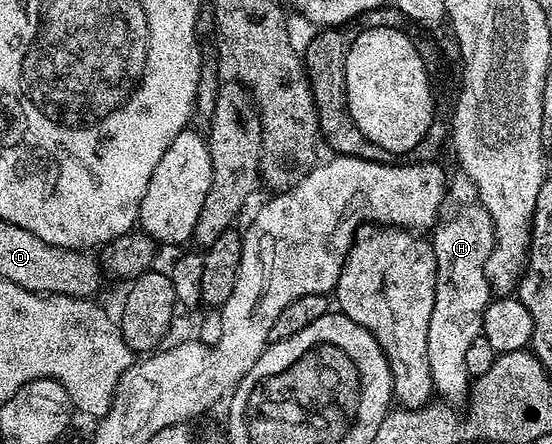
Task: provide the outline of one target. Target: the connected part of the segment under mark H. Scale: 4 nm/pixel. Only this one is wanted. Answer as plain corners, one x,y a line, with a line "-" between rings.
462,172
452,173
447,187
447,207
441,221
434,227
433,245
437,260
437,280
435,281
435,295
433,296
433,316
429,318
429,366
435,385
434,393
440,399
452,404
459,404
468,397
473,379
469,368
465,366
465,352
469,344
481,336
485,308
493,301
491,281
487,279
487,261
495,247
495,225
485,207
479,203
479,193
469,180
469,176

